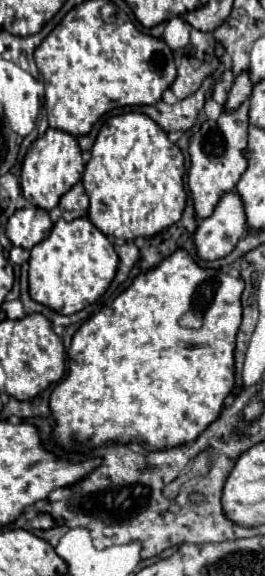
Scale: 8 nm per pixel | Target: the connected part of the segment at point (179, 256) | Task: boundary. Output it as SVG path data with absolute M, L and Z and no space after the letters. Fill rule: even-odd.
M178 249L176 253L166 257L158 267L138 275L126 291L122 291L110 305L102 307L96 315L92 315L86 323L82 323L82 327L74 333L72 345L68 349L68 377L62 379L50 395L50 411L54 417L52 439L62 447L66 447L70 443L80 443L80 445L88 443L88 445L92 445L92 449L102 447L102 445L126 445L126 443L134 441L134 443L144 445L148 451L172 449L172 447L184 445L188 441L194 441L218 417L218 413L224 405L224 399L234 389L234 343L236 343L238 327L242 323L242 305L238 303L238 295L242 295L242 279L230 277L216 269L198 267L196 261L184 249ZM190 311L194 311L202 317L202 325L198 329L180 325L180 317Z

